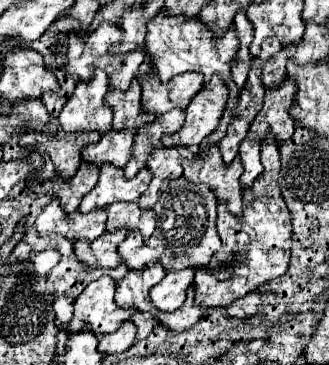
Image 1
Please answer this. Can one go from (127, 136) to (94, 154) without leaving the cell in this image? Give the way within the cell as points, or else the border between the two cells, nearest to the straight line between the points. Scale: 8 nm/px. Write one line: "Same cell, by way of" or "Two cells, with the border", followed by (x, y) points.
Same cell, by way of (105, 156)

